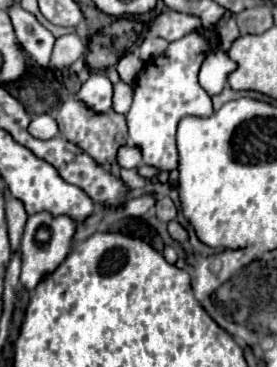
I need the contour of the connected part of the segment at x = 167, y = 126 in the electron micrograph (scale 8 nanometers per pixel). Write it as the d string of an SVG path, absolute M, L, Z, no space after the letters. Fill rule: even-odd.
M190 33L178 41L172 41L162 57L156 57L146 65L146 75L142 75L134 87L134 101L126 113L128 121L128 143L140 145L144 163L154 165L164 171L178 169L178 147L176 147L176 127L184 117L210 117L214 113L210 95L198 83L198 69L210 49L210 39L204 33Z

